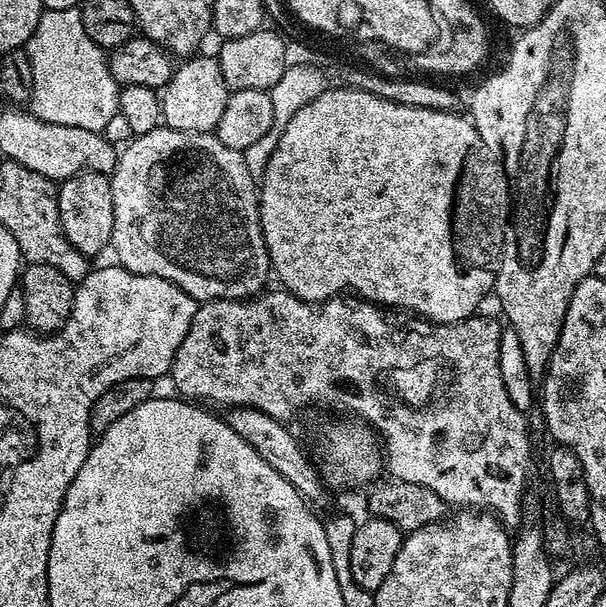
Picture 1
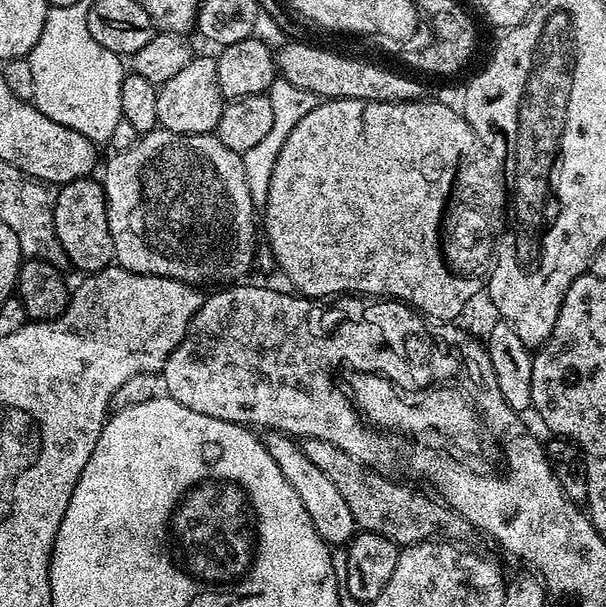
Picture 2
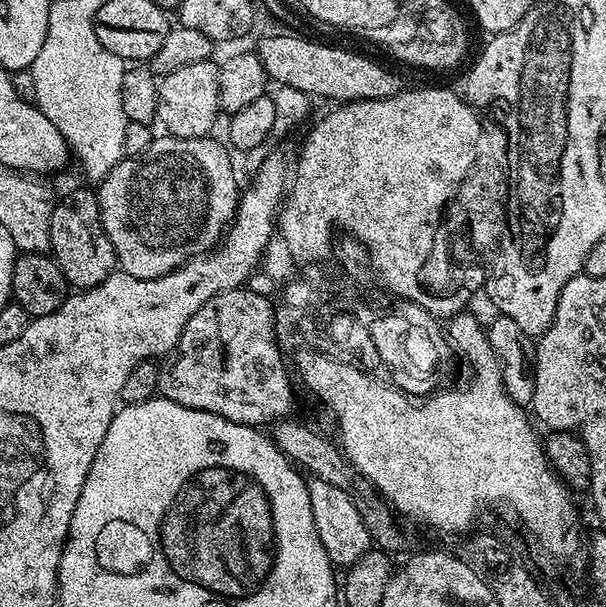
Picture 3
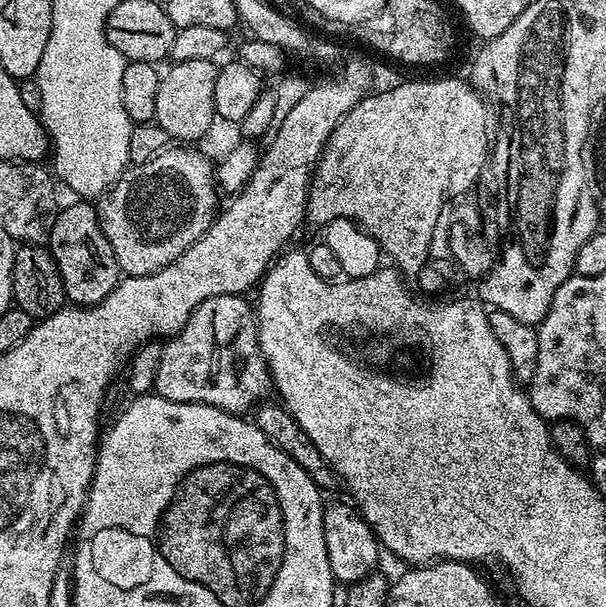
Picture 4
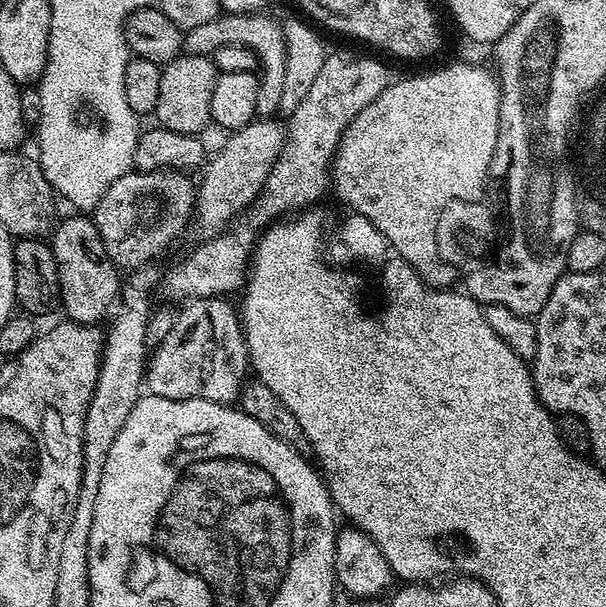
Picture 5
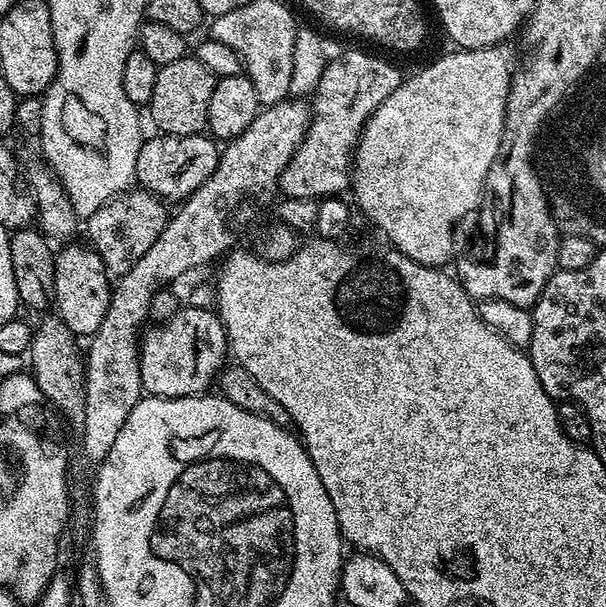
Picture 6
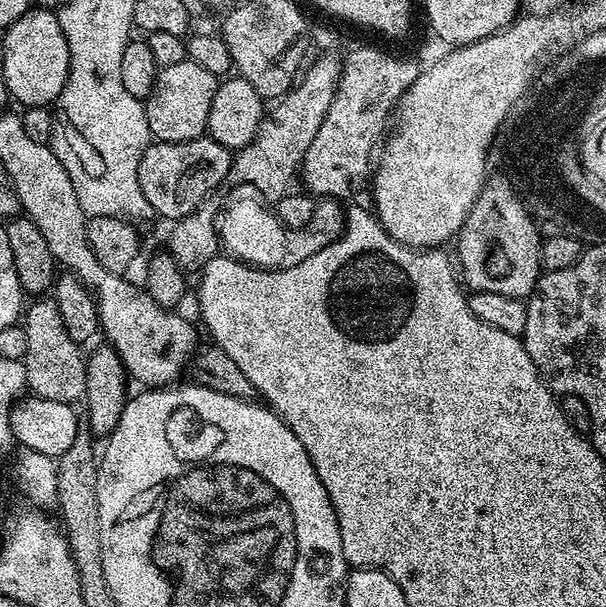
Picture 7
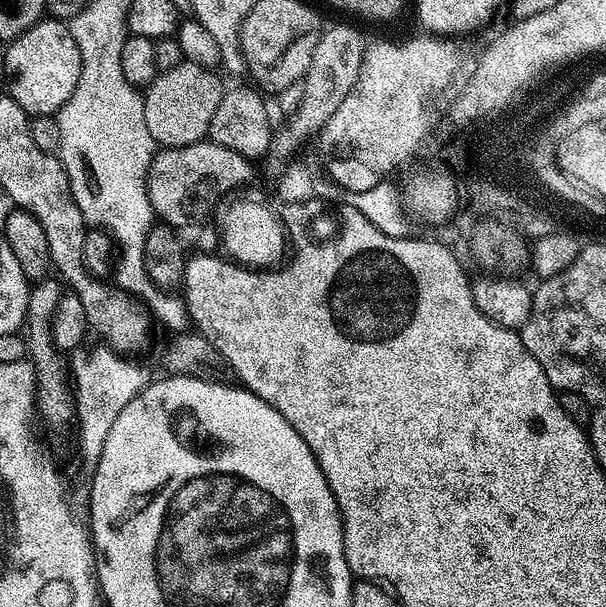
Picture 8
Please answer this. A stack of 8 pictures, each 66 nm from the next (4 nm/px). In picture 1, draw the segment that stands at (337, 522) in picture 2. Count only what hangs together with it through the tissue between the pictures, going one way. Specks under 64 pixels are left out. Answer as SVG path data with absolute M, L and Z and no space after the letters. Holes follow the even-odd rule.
M229 408L226 419L230 430L234 430L238 438L246 438L246 442L250 442L254 450L258 450L258 458L274 466L274 470L278 470L278 474L282 474L282 478L286 478L286 482L290 482L309 505L317 506L316 504L327 502L330 492L320 477L319 469L314 465L309 453L308 456L304 453L303 446L296 441L295 434L288 429L291 427L286 426L285 421L270 418L270 414L262 414L260 410L253 408Z

